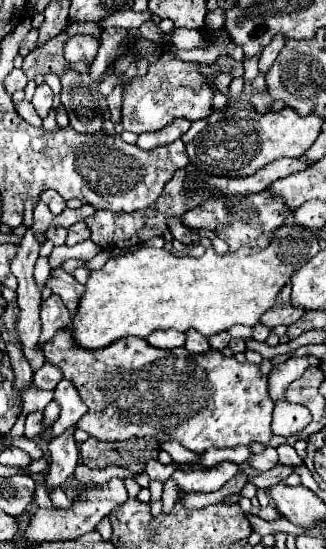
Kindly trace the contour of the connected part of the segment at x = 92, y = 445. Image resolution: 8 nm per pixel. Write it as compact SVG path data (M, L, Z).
M89 437L85 443L79 445L81 463L89 469L105 469L109 465L125 467L131 473L145 471L149 459L157 459L159 445L153 437L133 437L127 441L97 441Z

